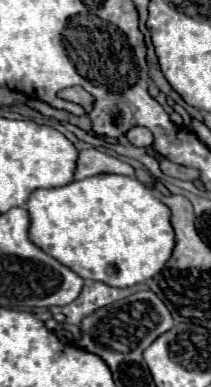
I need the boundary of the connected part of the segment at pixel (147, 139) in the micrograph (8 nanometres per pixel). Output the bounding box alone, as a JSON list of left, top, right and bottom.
[127,127,153,147]

